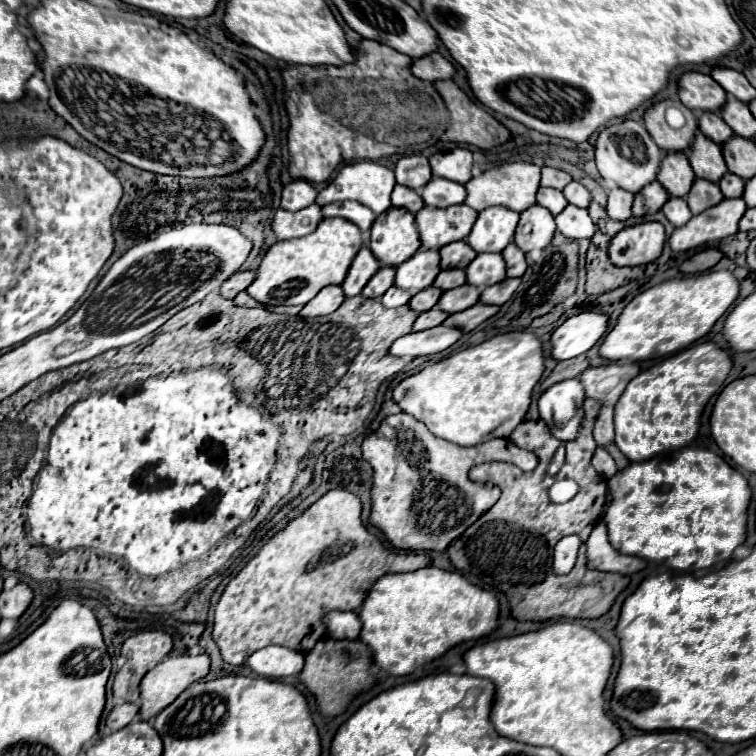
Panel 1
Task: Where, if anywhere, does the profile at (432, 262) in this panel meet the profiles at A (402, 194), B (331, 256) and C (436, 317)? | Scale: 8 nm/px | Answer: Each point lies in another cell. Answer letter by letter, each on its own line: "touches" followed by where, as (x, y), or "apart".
A: apart
B: apart
C: apart

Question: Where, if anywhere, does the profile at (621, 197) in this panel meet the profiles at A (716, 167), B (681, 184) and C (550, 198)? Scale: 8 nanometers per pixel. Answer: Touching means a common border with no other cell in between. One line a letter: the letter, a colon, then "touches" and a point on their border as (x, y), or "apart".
A: apart
B: apart
C: apart

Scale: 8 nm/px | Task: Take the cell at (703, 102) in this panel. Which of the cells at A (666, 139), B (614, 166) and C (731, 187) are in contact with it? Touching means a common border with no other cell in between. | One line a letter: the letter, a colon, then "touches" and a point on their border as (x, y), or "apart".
A: touches (687, 106)
B: apart
C: apart

